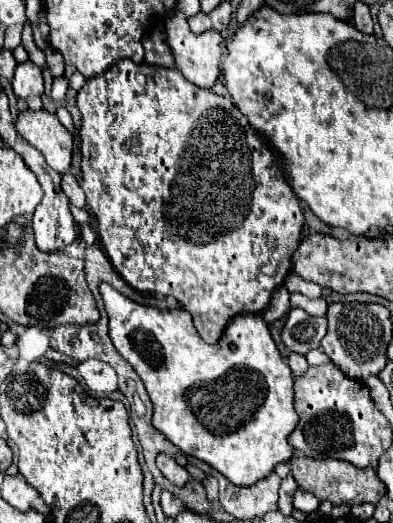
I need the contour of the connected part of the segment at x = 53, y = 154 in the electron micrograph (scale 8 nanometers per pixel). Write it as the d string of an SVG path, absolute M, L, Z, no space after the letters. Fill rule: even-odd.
M22 111L16 119L16 131L36 147L46 163L64 173L72 161L72 135L60 125L58 117L48 111Z

